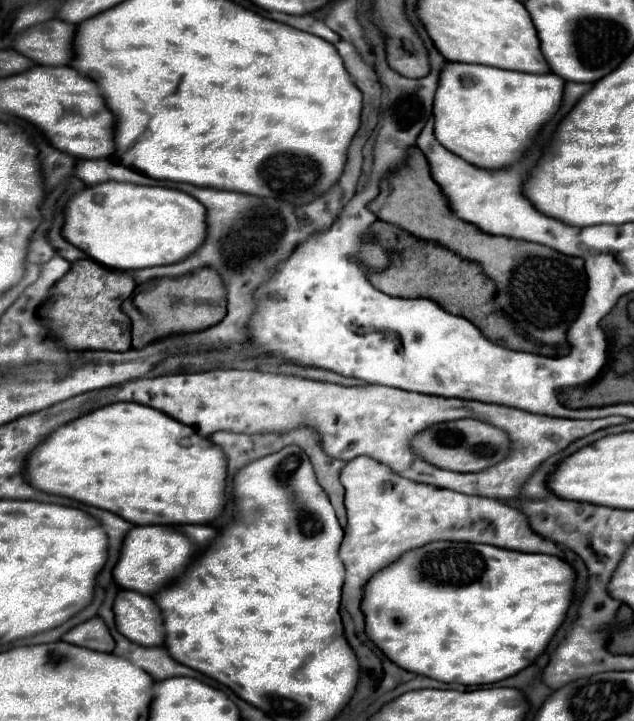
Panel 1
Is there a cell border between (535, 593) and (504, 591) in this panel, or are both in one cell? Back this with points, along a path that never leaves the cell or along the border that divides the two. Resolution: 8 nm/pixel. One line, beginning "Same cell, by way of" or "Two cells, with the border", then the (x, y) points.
Same cell, by way of (530, 583)

